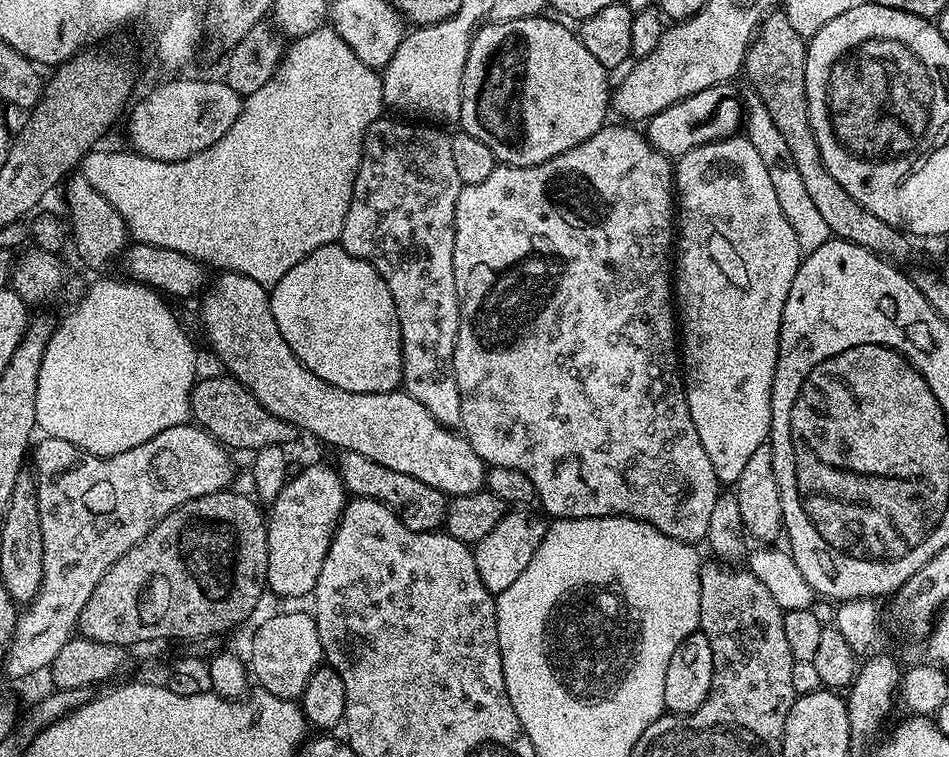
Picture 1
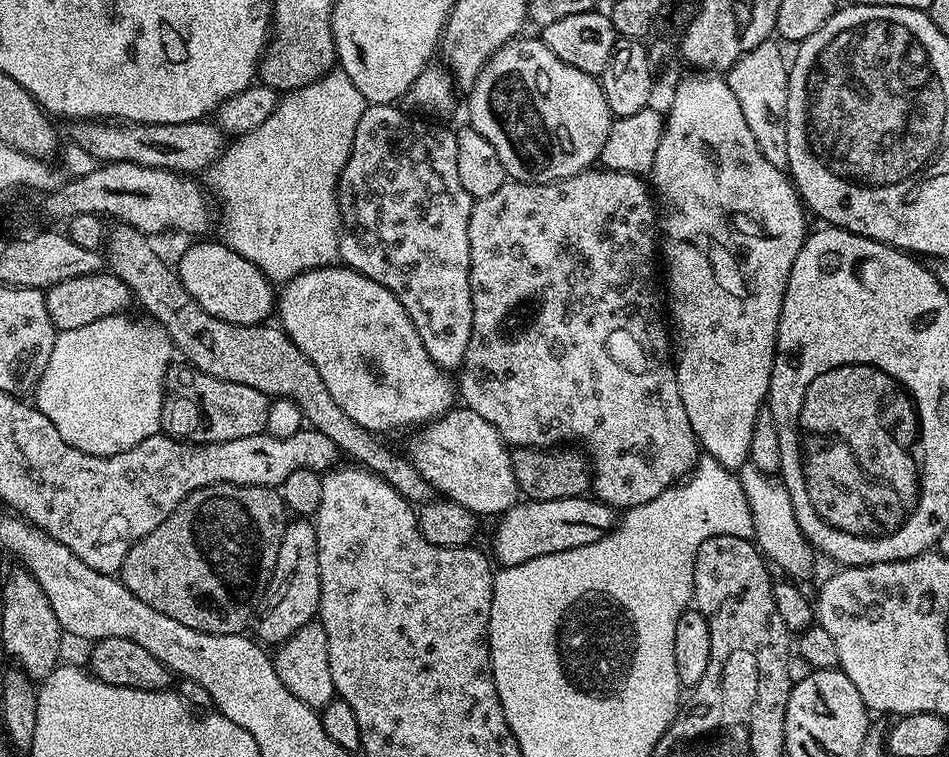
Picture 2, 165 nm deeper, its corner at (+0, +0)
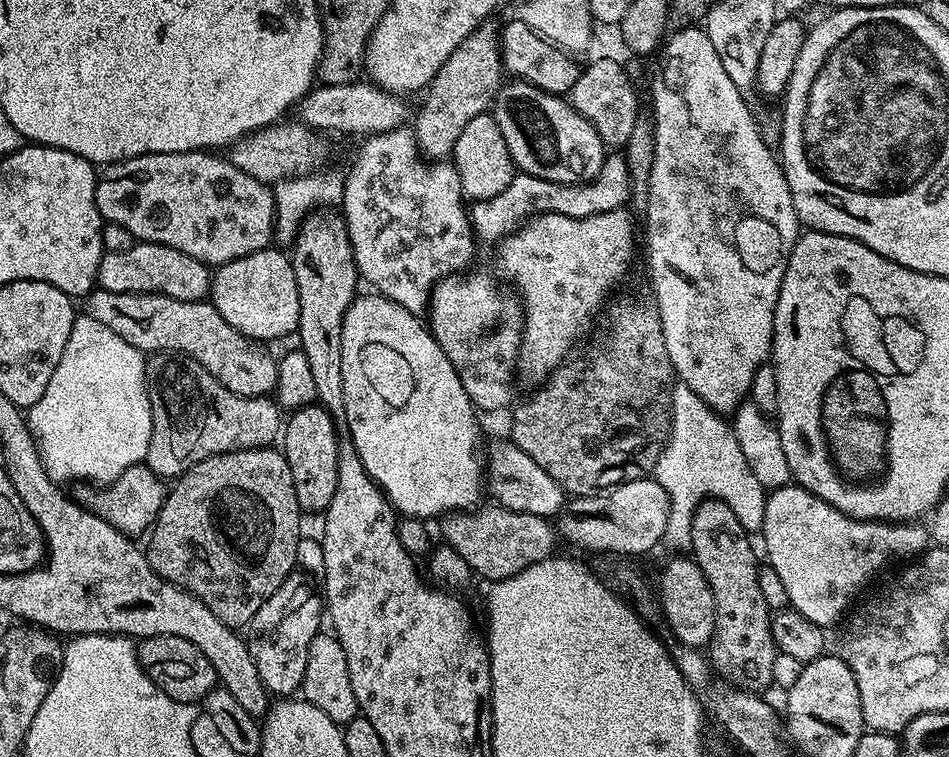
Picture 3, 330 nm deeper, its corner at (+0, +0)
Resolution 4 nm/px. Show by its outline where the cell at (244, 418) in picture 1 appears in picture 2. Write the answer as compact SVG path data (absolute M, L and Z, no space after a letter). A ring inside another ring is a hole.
M173 366L164 379L164 405L160 419L163 431L181 442L213 444L246 438L266 429L269 397L250 386L214 378L191 366Z

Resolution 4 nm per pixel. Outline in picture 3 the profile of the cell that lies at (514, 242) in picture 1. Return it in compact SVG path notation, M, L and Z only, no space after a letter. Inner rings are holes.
M622 207L618 210L606 210L606 214L594 214L590 218L566 218L566 214L542 214L541 216L533 216L523 221L516 231L511 232L503 240L499 241L497 248L500 249L496 252L496 260L500 263L501 270L512 279L513 286L511 285L511 287L518 293L518 299L524 306L524 333L520 339L520 357L516 359L516 370L519 379L522 378L526 383L534 384L533 386L543 385L548 375L557 366L563 364L569 353L575 349L572 347L583 338L584 332L591 330L592 316L597 315L596 317L599 317L601 315L602 309L609 299L608 292L613 291L612 293L615 293L617 291L615 288L627 278L628 267L632 264L632 255L636 252L636 232L638 236L638 228L637 225L636 228L632 225L631 214L633 215L627 207Z

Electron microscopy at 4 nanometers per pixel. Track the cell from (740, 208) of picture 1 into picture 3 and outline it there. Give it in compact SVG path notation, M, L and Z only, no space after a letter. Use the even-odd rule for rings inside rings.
M684 26L679 30L673 31L667 37L666 43L662 48L662 57L664 61L660 64L660 73L656 76L656 81L652 84L652 109L650 115L652 118L652 125L654 126L654 170L650 170L650 194L648 195L648 203L643 209L644 228L642 224L642 232L648 235L648 272L652 275L652 292L651 295L656 301L656 309L660 315L662 322L662 334L666 338L666 354L670 354L670 362L672 363L673 373L678 377L679 383L690 386L690 390L694 390L694 394L698 394L698 398L702 398L702 402L706 402L706 406L710 406L713 410L721 414L735 413L736 409L741 404L745 403L746 397L752 391L752 383L754 382L754 374L760 369L763 364L772 355L772 331L774 330L774 310L778 306L778 294L782 286L782 278L786 274L786 266L790 254L794 250L798 237L802 232L802 225L800 219L796 217L794 210L794 202L790 198L790 186L784 177L784 169L781 161L778 159L777 153L764 140L764 133L761 125L756 125L756 120L752 117L752 112L748 109L745 93L740 91L738 86L734 86L734 82L730 82L730 77L727 76L725 68L722 66L722 61L718 59L718 53L714 51L714 46L710 43L710 38L703 27L700 26Z

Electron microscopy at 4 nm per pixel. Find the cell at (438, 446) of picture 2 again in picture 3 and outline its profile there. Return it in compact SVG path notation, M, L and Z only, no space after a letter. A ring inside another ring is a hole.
M511 439L500 440L486 452L486 492L493 496L495 503L502 508L518 510L526 514L538 514L552 518L565 507L566 493L526 450L522 450Z

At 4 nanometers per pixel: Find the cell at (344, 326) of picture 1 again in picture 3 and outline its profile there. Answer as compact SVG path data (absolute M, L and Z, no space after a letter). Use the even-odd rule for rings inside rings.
M379 294L371 295L357 295L346 310L342 322L342 390L346 398L343 423L348 424L347 435L352 441L352 448L358 454L358 458L362 458L362 466L366 466L368 477L382 489L386 499L392 503L393 509L401 517L436 518L449 512L475 509L481 503L480 492L482 496L482 448L480 452L480 424L476 421L477 413L472 407L472 400L466 394L454 366L450 366L450 358L442 354L442 346L438 346L425 321L419 316L410 314L410 310L398 306L398 302L390 298Z

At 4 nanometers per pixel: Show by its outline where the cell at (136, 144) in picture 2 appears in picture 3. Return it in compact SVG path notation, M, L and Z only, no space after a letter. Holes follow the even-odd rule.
M280 122L275 126L259 128L258 131L236 141L227 149L228 163L250 174L250 178L258 178L258 182L269 186L274 186L282 180L289 180L292 176L307 176L319 169L316 167L328 154L328 148L323 140L325 137L319 131L302 123L288 123Z

